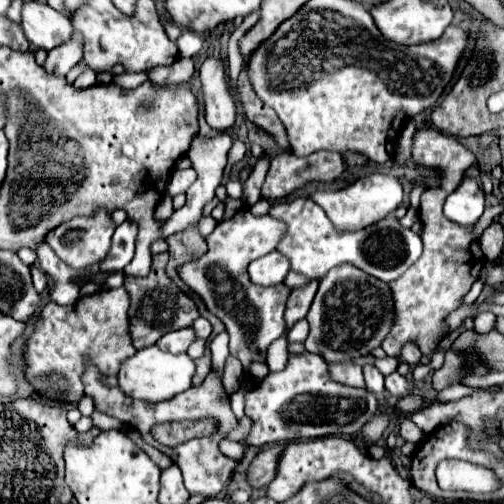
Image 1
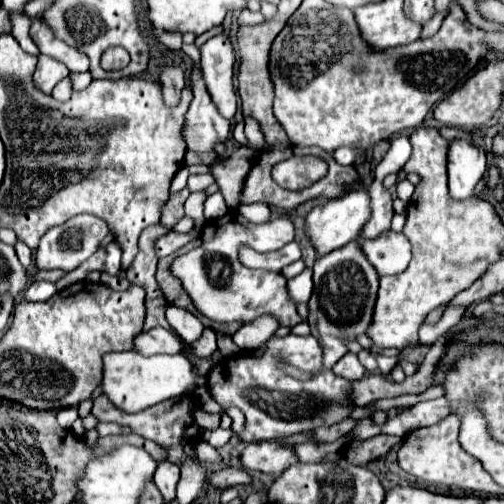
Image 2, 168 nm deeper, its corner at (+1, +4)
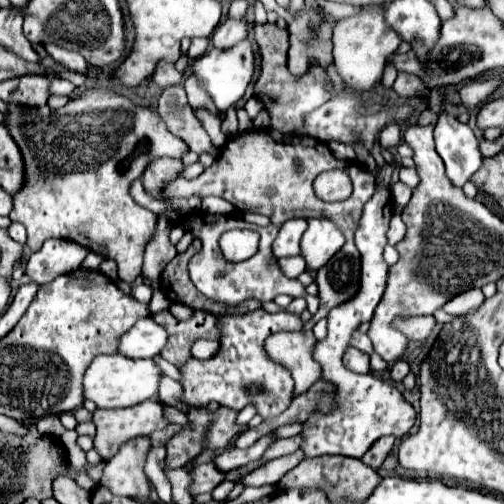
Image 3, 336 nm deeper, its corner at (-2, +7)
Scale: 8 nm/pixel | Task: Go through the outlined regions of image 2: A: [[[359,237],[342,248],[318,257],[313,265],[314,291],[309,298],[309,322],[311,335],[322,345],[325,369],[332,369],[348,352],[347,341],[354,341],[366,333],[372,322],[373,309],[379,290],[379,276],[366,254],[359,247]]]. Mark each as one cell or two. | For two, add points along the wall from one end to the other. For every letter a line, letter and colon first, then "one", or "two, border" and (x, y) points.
A: one

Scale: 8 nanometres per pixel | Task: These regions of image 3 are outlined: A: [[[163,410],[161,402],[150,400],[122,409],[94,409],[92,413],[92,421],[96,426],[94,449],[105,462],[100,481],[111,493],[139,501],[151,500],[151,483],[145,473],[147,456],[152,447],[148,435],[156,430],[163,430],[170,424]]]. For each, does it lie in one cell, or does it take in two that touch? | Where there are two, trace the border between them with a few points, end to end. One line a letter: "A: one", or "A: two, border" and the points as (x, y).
A: two, border (147, 436), (137, 436), (128, 440), (105, 462)

